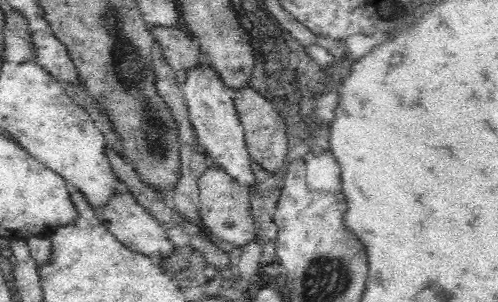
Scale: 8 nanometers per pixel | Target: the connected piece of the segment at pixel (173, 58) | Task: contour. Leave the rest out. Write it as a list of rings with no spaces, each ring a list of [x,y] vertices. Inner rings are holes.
[[[154,27],[153,37],[162,47],[165,59],[175,70],[189,71],[202,64],[203,53],[199,41],[188,36],[186,31],[178,27]]]

